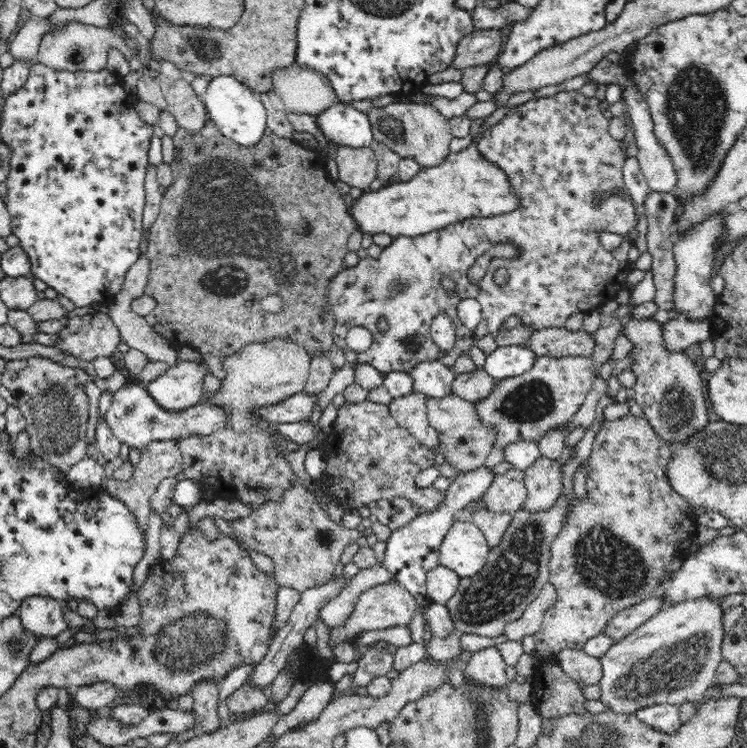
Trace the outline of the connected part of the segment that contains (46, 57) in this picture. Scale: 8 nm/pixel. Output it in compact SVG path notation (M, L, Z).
M66 24L56 32L46 34L40 42L40 50L36 56L38 64L50 66L58 72L68 70L68 72L98 72L108 66L108 58L112 56L110 52L116 50L118 56L124 56L126 62L130 62L138 50L122 36L120 28L98 28L98 26L88 26L88 24Z

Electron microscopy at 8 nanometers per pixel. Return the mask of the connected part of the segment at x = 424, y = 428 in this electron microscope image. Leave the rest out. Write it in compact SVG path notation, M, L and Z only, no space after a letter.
M408 394L402 398L394 398L390 402L390 412L398 420L402 428L406 428L418 444L430 448L434 454L440 450L440 438L436 428L428 420L428 410L426 410L428 398L424 394Z

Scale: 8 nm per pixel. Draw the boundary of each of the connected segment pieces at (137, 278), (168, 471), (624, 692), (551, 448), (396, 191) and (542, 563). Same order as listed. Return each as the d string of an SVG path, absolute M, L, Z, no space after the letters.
M140 256L140 260L136 260L130 270L126 272L126 278L124 278L124 284L122 284L122 290L114 296L114 300L108 304L110 308L110 318L114 322L114 326L120 330L120 340L126 342L130 346L130 350L140 350L146 354L146 358L150 362L166 362L168 366L176 364L178 362L178 356L176 356L176 350L168 344L166 338L162 338L160 334L154 332L154 328L146 322L146 318L138 316L132 312L132 302L134 298L142 296L144 294L144 288L146 288L146 282L148 282L148 274L150 274L150 260L148 256Z
M160 440L160 442L150 442L142 452L140 452L140 462L138 466L134 468L134 474L130 480L126 482L120 482L116 478L106 478L100 486L110 494L114 496L116 500L120 500L134 516L136 516L136 524L140 528L140 532L146 536L146 530L148 530L148 520L150 520L150 512L152 512L152 496L156 494L158 486L162 480L166 478L172 478L176 474L180 474L184 468L184 458L182 458L182 452L178 450L178 444L174 440Z
M704 596L678 604L666 604L644 626L610 646L610 650L600 656L600 702L614 714L626 716L654 704L698 704L708 688L720 686L716 680L716 670L724 662L724 614L718 606L722 598L724 596Z
M600 374L594 376L594 382L592 382L592 390L590 394L584 396L584 404L580 406L580 410L576 412L576 416L572 420L568 420L566 424L562 426L556 426L556 428L550 428L548 432L544 432L544 436L540 438L538 442L538 448L540 448L540 454L542 458L550 458L550 460L560 460L562 454L564 454L564 430L562 428L576 428L576 426L584 426L588 428L594 418L596 418L596 410L598 410L598 402L600 402L600 396L608 392L608 386L606 386L606 380L602 380Z
M472 142L466 150L450 154L436 168L422 168L422 172L410 182L398 182L386 186L378 192L366 190L350 208L350 218L356 222L358 232L372 236L390 236L392 240L400 236L424 236L428 232L438 232L462 220L492 218L520 208L518 192L512 192L508 174L504 174L496 164L486 160L478 144Z
M572 494L570 498L560 496L552 508L542 510L542 512L530 512L526 508L520 508L512 514L512 522L506 530L506 534L502 536L500 544L496 548L490 550L488 562L486 566L480 570L480 574L470 576L460 580L460 588L458 592L446 602L452 622L454 622L454 630L456 634L480 634L480 636L488 636L488 638L496 638L504 632L504 626L508 622L518 620L524 610L536 600L540 598L542 588L550 582L550 558L552 558L552 542L556 540L556 536L560 534L560 530L564 528L566 520L568 520L568 512L570 512L570 504L576 500L576 496Z

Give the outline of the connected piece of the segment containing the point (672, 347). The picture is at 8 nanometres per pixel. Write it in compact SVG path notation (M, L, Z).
M670 320L662 324L662 336L666 352L686 352L690 344L710 340L710 320Z

